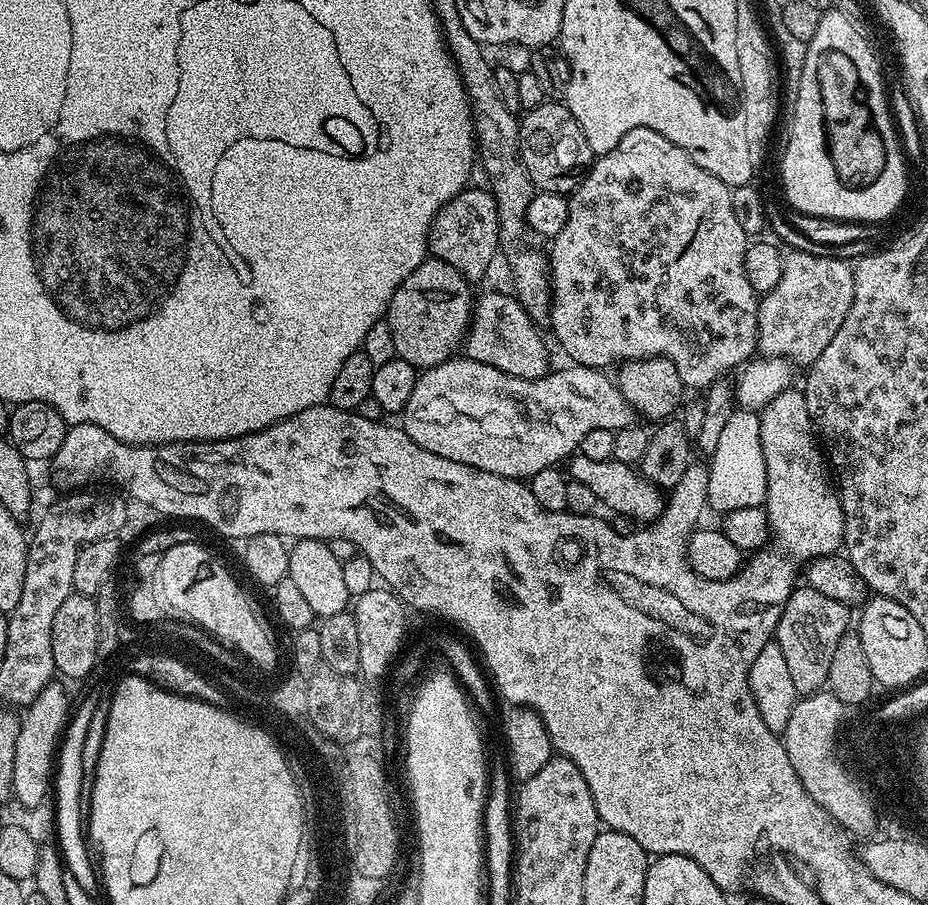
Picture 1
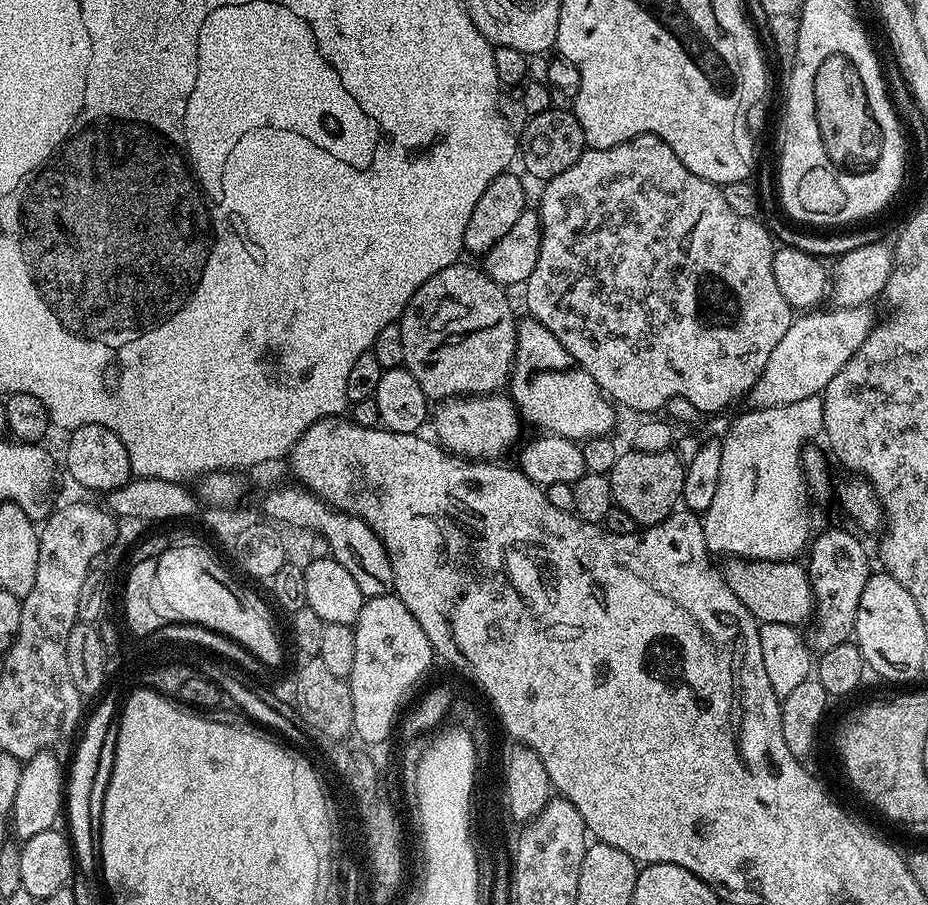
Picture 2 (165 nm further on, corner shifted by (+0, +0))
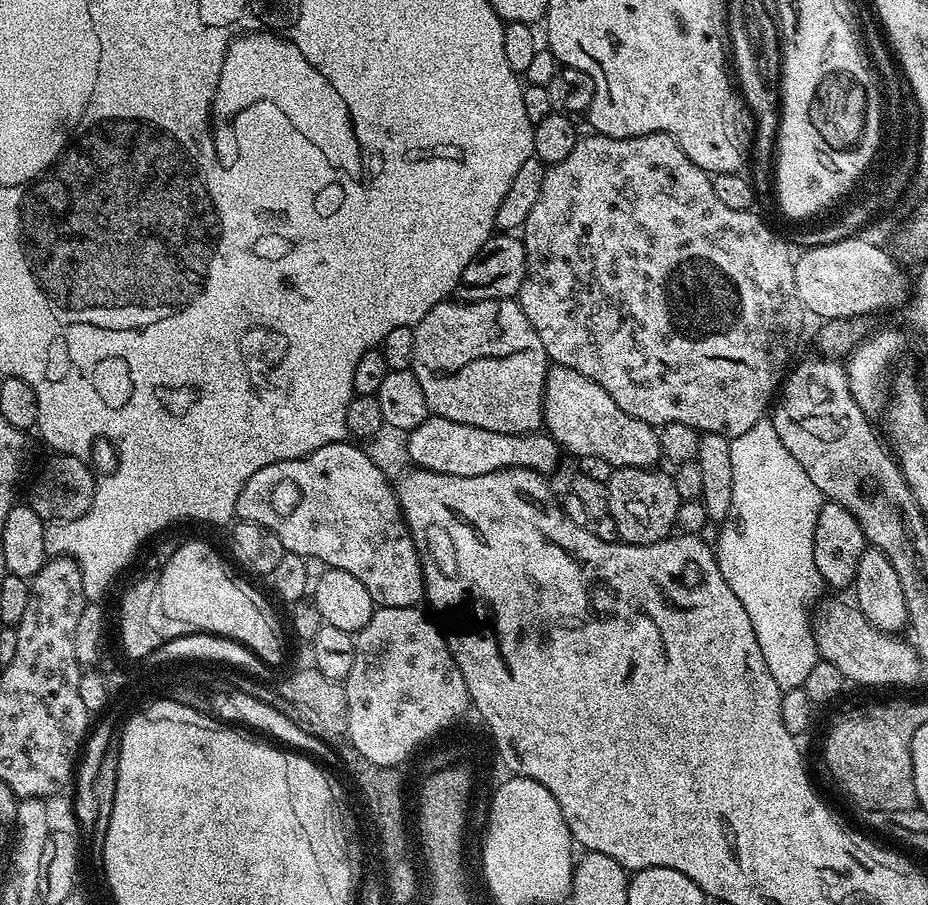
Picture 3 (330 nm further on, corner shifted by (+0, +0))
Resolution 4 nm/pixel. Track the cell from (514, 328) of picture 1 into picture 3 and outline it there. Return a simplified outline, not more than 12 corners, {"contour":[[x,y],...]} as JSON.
{"contour":[[548,370],[543,427],[613,468],[662,460],[653,425],[598,382]]}

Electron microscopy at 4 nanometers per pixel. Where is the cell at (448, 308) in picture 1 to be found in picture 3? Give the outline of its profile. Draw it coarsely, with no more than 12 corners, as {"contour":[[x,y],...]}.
{"contour":[[449,298],[412,328],[429,413],[544,423],[550,361],[515,299]]}

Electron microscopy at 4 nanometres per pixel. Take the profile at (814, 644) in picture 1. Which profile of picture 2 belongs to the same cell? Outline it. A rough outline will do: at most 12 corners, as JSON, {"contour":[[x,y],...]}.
{"contour":[[832,528],[806,560],[817,653],[853,635],[870,575],[859,540]]}

